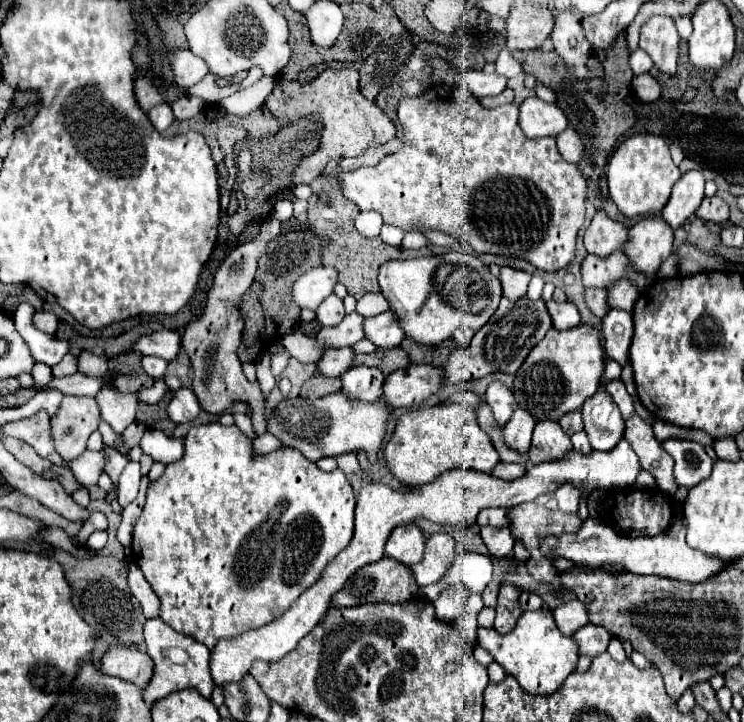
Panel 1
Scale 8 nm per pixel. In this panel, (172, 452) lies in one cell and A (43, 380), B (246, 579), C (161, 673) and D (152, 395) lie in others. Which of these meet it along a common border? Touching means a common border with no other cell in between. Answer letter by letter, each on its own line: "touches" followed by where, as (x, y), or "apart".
A: apart
B: touches (182, 454)
C: apart
D: apart

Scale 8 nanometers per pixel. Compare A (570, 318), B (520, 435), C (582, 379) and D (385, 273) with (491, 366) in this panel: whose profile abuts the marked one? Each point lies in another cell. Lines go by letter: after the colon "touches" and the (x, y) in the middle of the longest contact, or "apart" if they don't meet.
A: touches (549, 314)
B: apart
C: touches (531, 349)
D: touches (491, 315)

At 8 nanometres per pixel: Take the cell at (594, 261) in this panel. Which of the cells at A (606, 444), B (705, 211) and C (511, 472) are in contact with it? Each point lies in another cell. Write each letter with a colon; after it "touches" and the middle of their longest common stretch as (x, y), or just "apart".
A: apart
B: apart
C: apart

